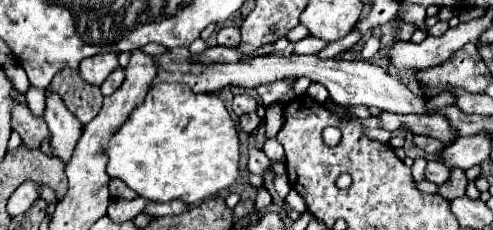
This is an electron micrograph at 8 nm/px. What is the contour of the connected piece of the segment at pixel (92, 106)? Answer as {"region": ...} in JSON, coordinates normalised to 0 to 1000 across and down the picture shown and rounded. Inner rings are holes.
{"region":[[[124,304],[112,322],[103,374],[91,391],[91,417],[99,400],[124,409],[124,435],[132,435],[132,461],[140,487],[148,487],[168,539],[185,530],[209,452],[209,409],[201,374],[172,365],[160,330],[160,304]]]}

